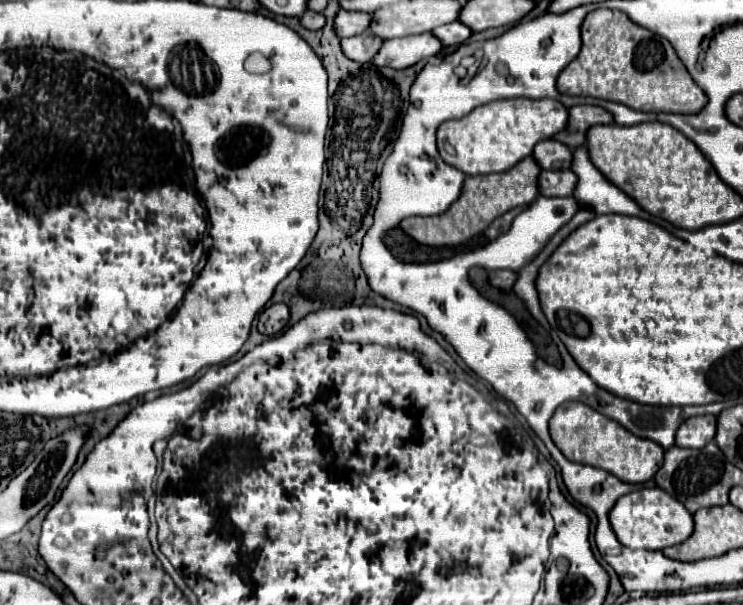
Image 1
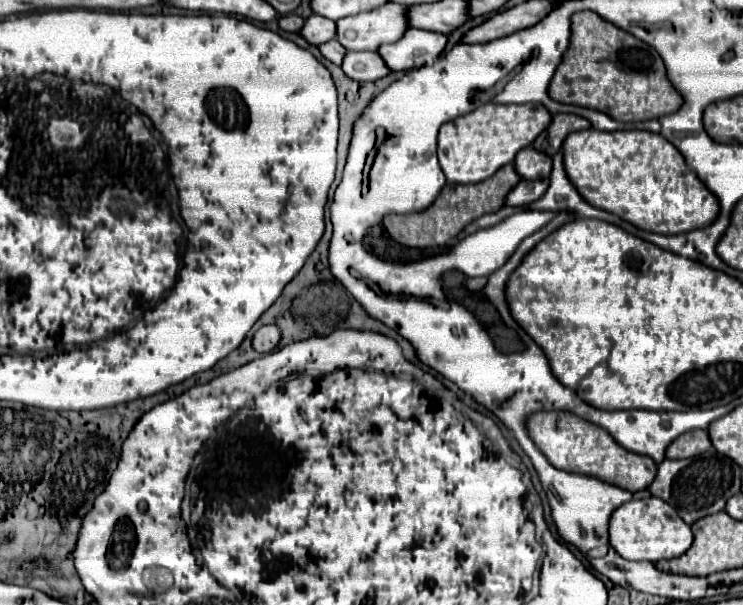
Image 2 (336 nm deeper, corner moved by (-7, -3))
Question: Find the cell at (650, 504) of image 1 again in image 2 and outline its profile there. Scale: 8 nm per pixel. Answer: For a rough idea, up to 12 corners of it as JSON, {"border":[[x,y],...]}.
{"border":[[653,496],[619,506],[611,546],[625,560],[677,558],[693,542]]}

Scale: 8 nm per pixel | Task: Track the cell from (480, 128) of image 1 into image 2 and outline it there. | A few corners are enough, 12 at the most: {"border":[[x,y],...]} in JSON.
{"border":[[483,104],[445,122],[447,182],[477,184],[545,130],[543,104]]}

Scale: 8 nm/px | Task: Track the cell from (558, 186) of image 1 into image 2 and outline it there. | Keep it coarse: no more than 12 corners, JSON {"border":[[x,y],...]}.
{"border":[[547,178],[519,180],[507,194],[509,206],[531,204],[545,194]]}

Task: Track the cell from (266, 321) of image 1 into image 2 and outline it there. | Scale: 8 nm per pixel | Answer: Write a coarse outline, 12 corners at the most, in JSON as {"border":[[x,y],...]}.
{"border":[[273,324],[259,328],[253,350],[267,354],[277,348],[281,332]]}

